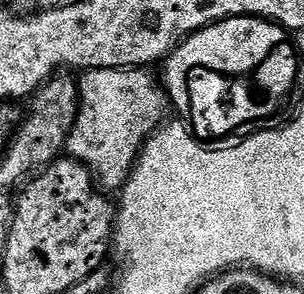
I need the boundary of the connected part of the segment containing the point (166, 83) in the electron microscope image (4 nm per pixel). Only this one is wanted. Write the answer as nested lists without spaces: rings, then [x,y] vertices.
[[[234,16],[228,20],[218,20],[215,24],[202,28],[200,32],[185,37],[178,48],[173,49],[170,56],[161,64],[161,69],[163,68],[161,83],[167,90],[170,107],[176,113],[187,108],[185,78],[189,78],[189,70],[192,66],[213,66],[222,72],[246,73],[252,70],[253,66],[260,65],[263,55],[266,55],[266,51],[281,38],[284,31],[281,25],[263,20],[259,16]]]

